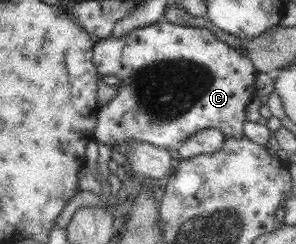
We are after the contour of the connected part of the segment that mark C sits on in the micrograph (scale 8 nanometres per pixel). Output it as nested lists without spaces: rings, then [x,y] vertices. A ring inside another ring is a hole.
[[[164,17],[136,28],[122,37],[111,35],[93,43],[92,61],[100,76],[114,75],[120,85],[114,97],[99,107],[93,140],[104,145],[122,141],[146,143],[157,148],[175,147],[202,129],[218,129],[225,137],[242,137],[244,109],[254,93],[256,71],[246,55],[216,38],[206,28],[168,23]]]

